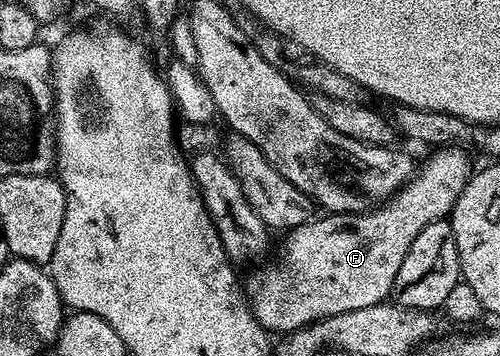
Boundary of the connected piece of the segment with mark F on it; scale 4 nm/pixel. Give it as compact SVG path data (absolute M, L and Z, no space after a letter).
M442 146L434 149L425 163L420 163L413 177L380 206L359 214L329 214L314 217L299 227L290 229L284 235L281 255L277 262L261 266L243 282L243 289L249 299L249 309L259 320L264 330L270 332L288 332L299 330L320 318L335 316L339 312L355 312L355 308L371 308L382 305L392 295L395 276L407 256L407 248L415 244L415 236L427 228L427 224L448 219L455 204L474 173L475 166L469 163L470 151L459 146Z

